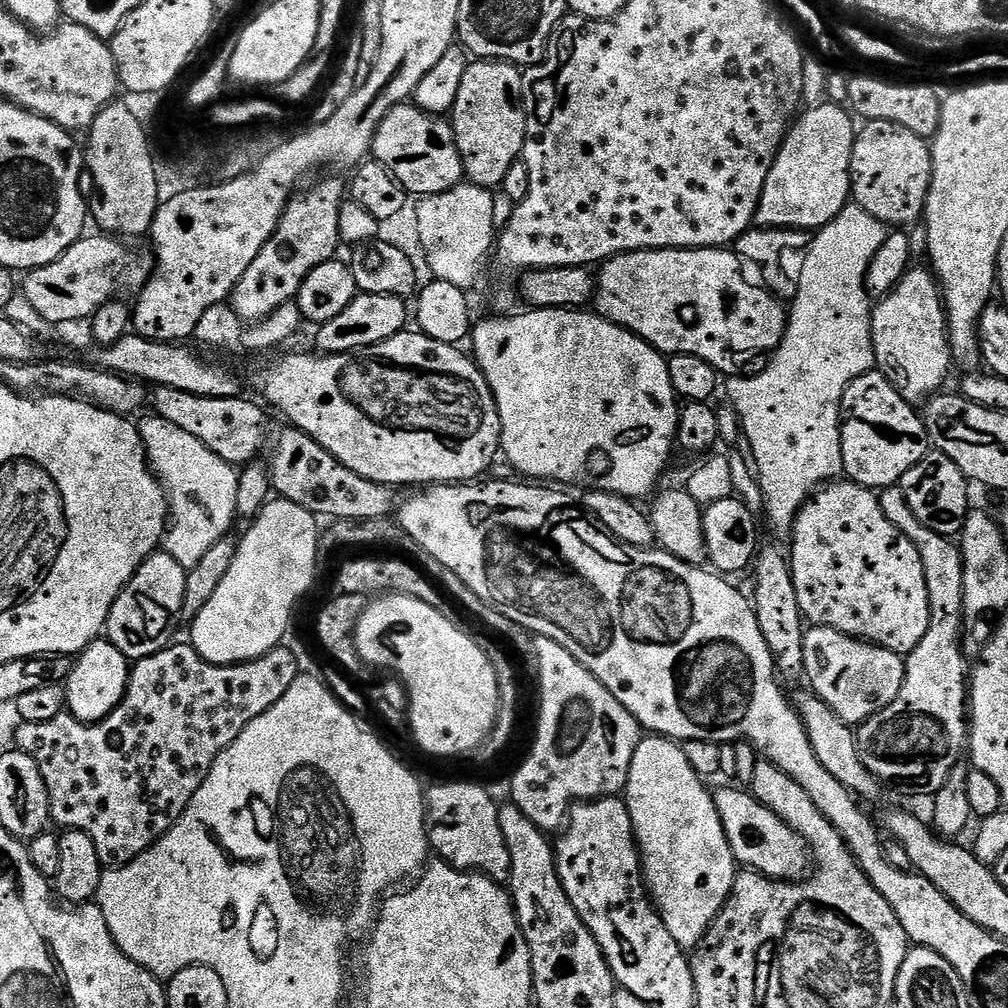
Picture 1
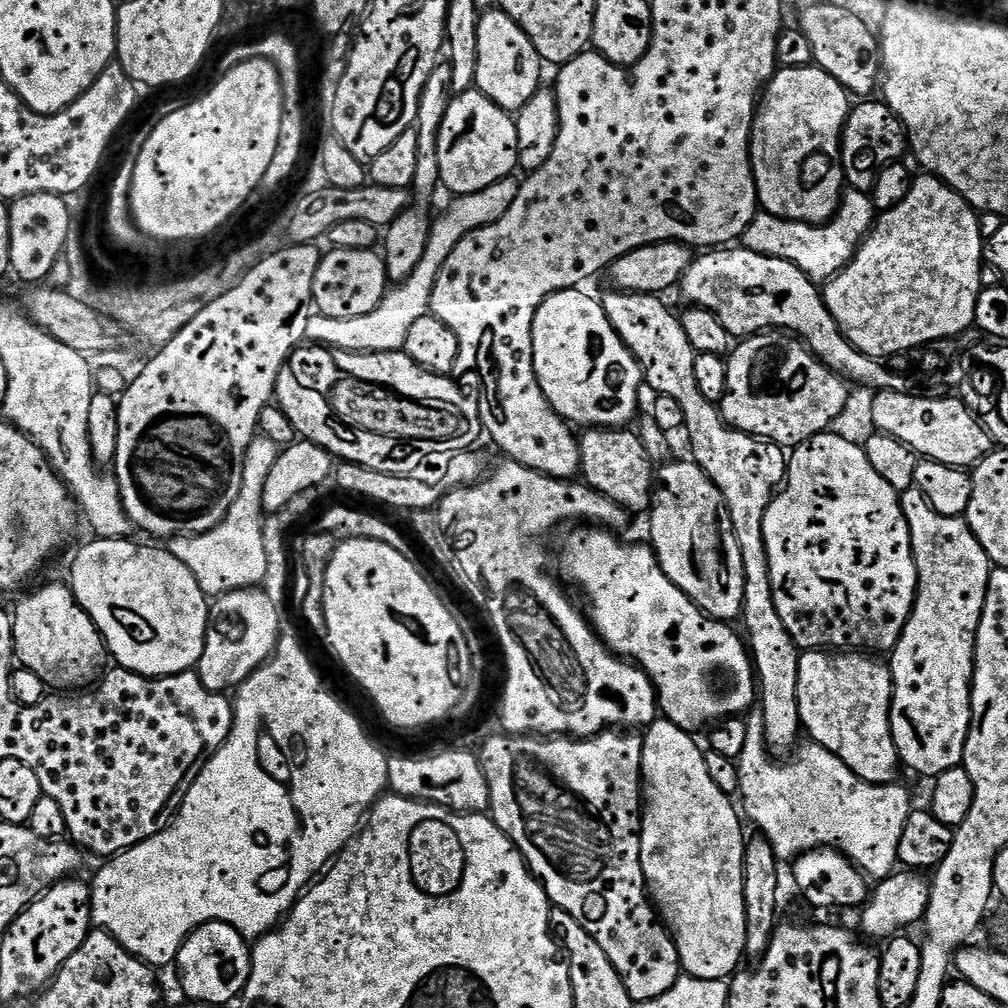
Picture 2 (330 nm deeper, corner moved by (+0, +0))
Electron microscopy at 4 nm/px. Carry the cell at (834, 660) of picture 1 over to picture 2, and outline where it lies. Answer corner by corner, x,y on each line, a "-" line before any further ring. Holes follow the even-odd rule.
808,650
800,657
800,665
798,666
798,710
800,711
800,723
803,731
808,732
811,741
820,744
824,749
830,750
834,755
842,758
846,766
853,770
854,774
862,778
863,781
868,781
871,784
891,784
896,779
896,770
900,768
900,759
897,754
897,746
893,741
892,734
892,670
887,663
879,664
879,659
873,658
868,654
861,654
856,650
840,650
833,654
828,650

